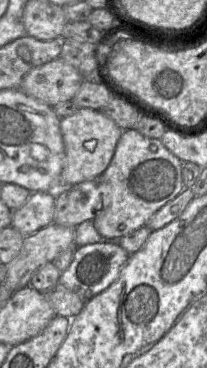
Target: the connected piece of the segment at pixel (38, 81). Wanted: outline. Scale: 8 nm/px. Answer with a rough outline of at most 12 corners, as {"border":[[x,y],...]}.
{"border":[[58,57],[29,71],[20,89],[49,106],[84,80]]}

